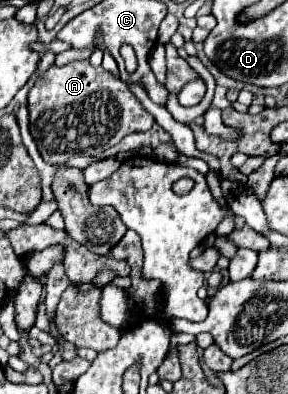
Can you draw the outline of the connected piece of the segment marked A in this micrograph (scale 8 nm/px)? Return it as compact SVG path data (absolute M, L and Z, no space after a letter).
M73 61L63 67L51 65L49 71L39 77L33 89L29 91L29 129L43 161L51 165L65 163L75 153L101 155L109 147L117 145L127 133L151 129L153 121L153 115L143 109L139 99L121 81L117 81L103 67L91 67L89 61Z

